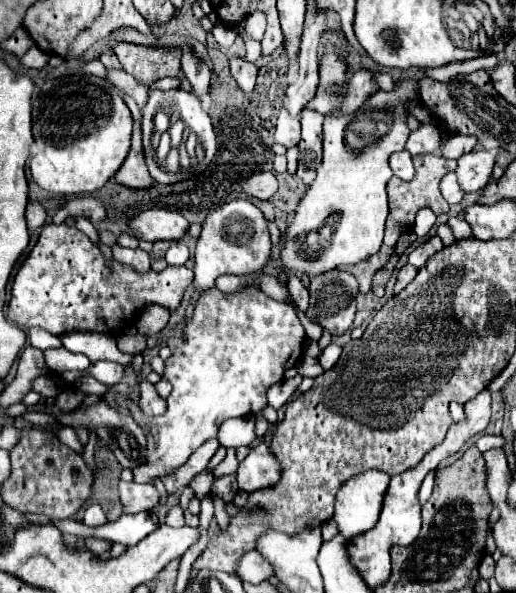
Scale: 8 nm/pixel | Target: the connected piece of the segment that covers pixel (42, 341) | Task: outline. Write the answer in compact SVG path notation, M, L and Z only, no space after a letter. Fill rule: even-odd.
M39 327L28 331L28 339L31 346L42 351L47 347L61 347L61 339L57 335L49 335L45 329L39 329Z

